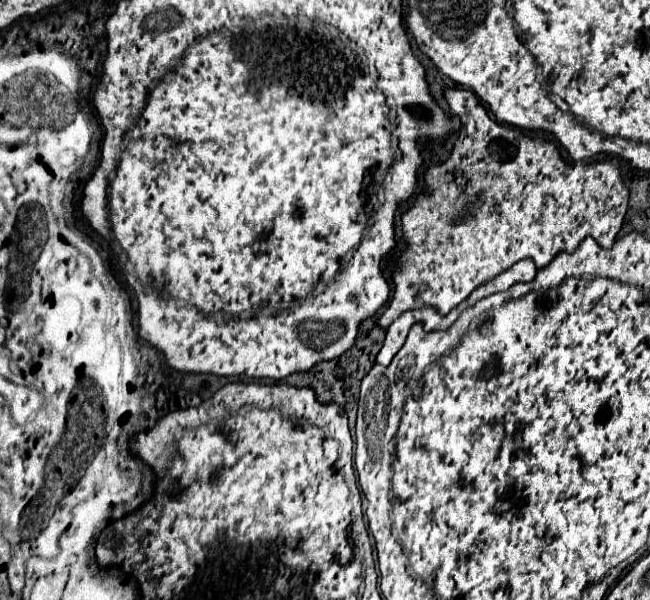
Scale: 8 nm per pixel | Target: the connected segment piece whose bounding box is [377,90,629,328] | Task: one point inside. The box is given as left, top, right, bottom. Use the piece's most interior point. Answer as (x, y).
(541, 205)

